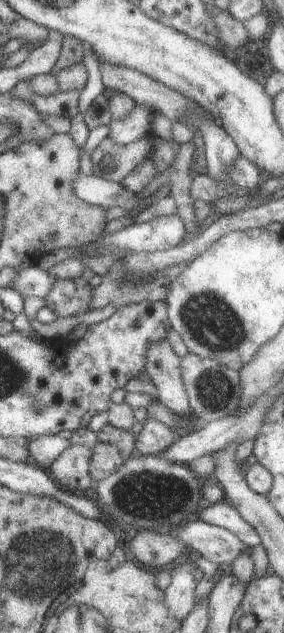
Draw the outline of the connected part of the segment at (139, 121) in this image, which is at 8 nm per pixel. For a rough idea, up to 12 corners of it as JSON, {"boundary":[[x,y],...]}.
{"boundary":[[134,102],[134,114],[111,121],[107,137],[130,144],[150,131],[156,112]]}

